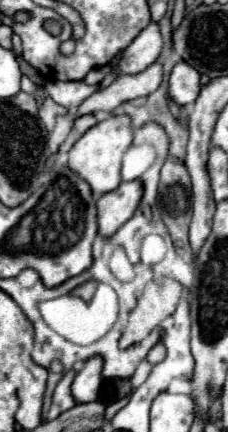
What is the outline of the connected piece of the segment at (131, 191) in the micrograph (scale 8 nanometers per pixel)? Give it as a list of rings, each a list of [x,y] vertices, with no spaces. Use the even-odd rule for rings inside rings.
[[[130,181],[120,183],[116,191],[102,195],[96,201],[98,209],[98,233],[100,237],[112,237],[136,211],[142,199],[142,183]]]

